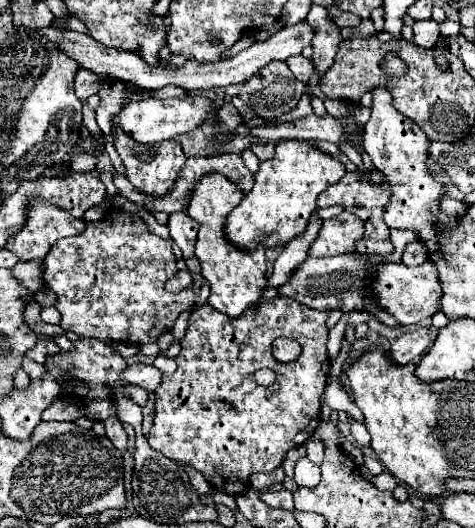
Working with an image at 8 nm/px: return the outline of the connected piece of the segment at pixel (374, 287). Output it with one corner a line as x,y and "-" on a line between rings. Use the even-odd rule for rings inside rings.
429,258
423,264
413,266
413,268
405,266
403,262
399,262
399,264
395,264
395,262
379,262
371,270
367,298
371,300
371,304
375,304
377,308
391,314
401,326
425,322
437,310
441,310
441,304
439,304
439,300
441,300
441,284
439,284
439,276
437,276
437,266

